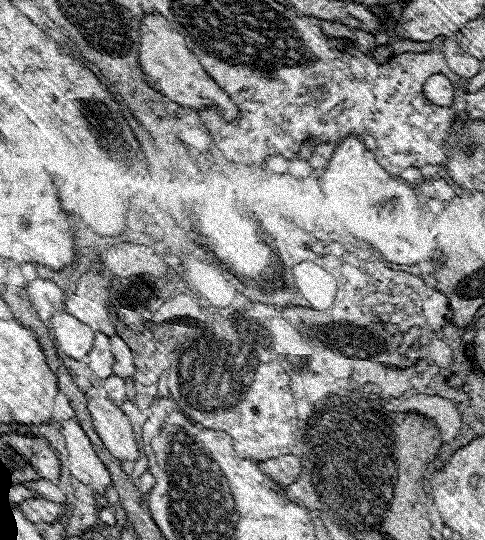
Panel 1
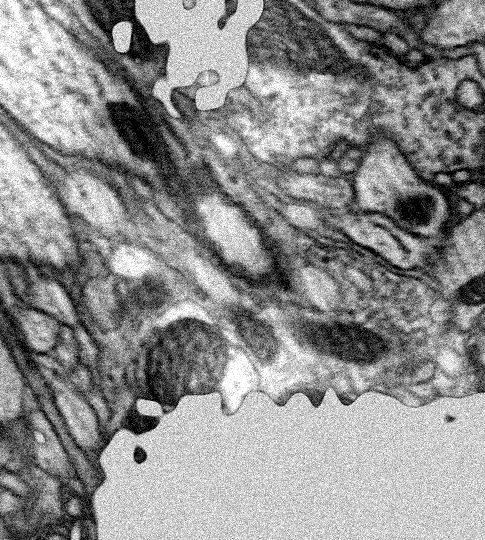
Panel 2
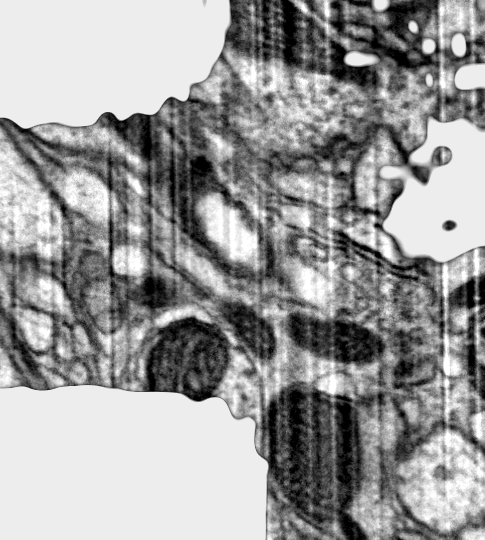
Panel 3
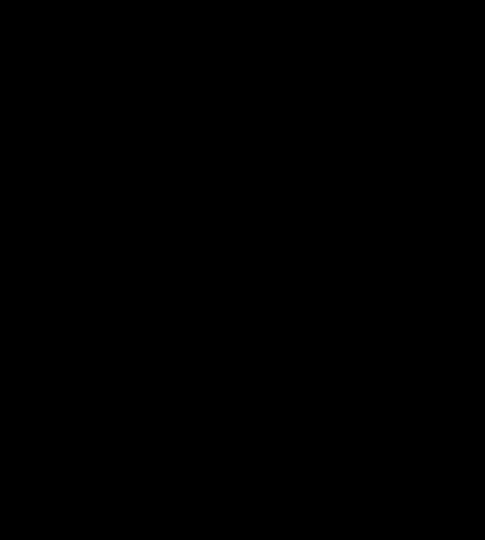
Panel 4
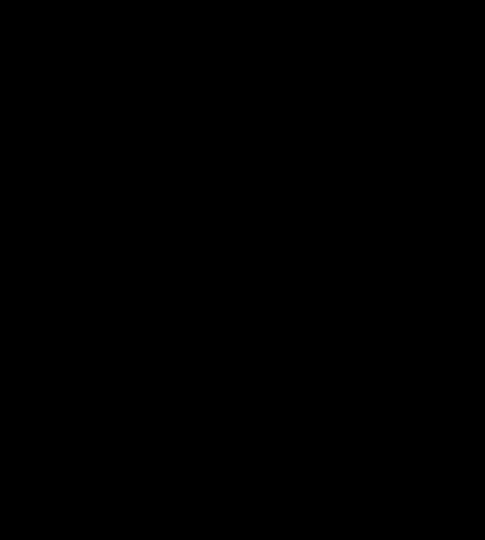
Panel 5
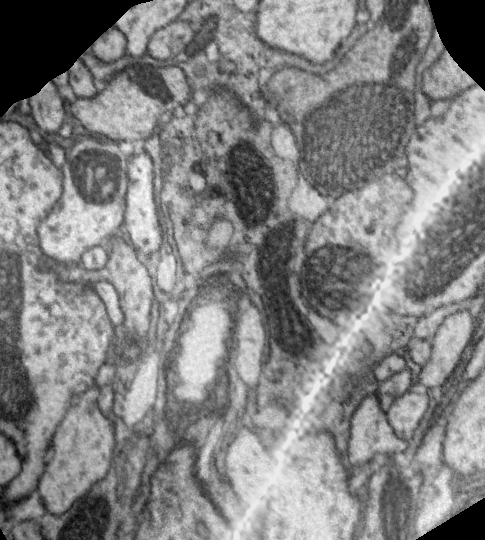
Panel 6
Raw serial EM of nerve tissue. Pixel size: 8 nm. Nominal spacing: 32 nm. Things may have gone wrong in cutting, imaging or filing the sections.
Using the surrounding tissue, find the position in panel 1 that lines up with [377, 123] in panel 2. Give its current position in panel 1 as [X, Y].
[345, 118]

